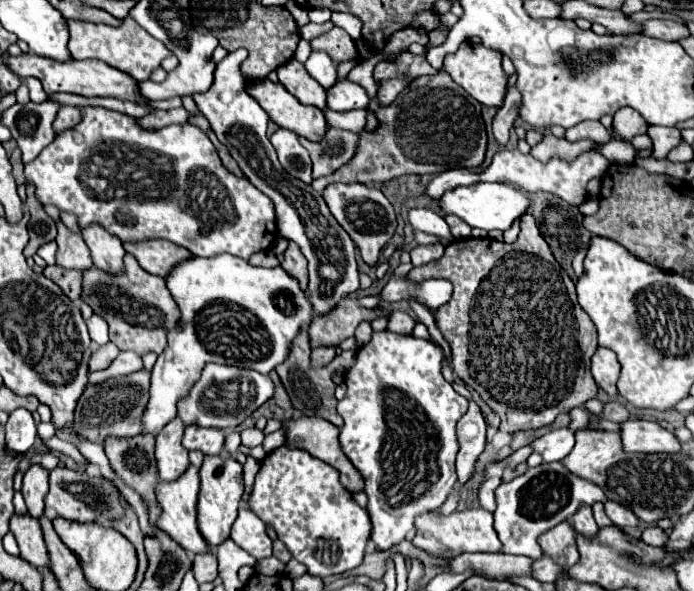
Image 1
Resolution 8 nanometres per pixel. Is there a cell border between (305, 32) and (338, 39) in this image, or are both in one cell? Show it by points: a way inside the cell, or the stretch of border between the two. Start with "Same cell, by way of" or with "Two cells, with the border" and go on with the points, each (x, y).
Two cells, with the border (310, 42), (311, 39), (315, 39), (315, 37), (323, 35), (323, 33), (327, 33), (327, 31), (330, 31), (335, 26)

